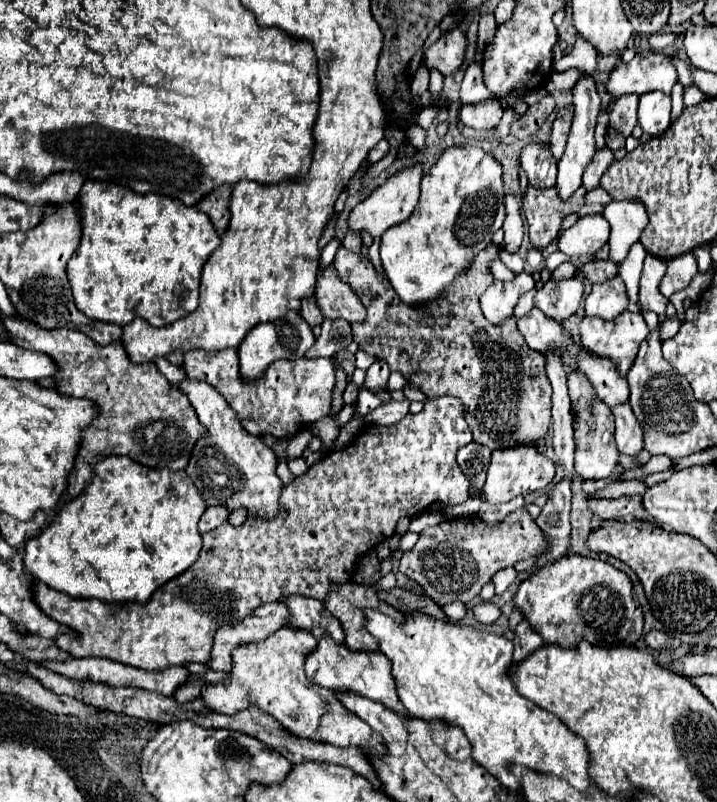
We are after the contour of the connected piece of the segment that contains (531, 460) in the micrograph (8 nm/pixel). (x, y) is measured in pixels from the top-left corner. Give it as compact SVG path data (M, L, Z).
M516 446L514 450L494 450L484 484L484 500L490 504L504 504L516 496L526 496L532 490L546 488L554 478L554 462L542 456L536 446Z

